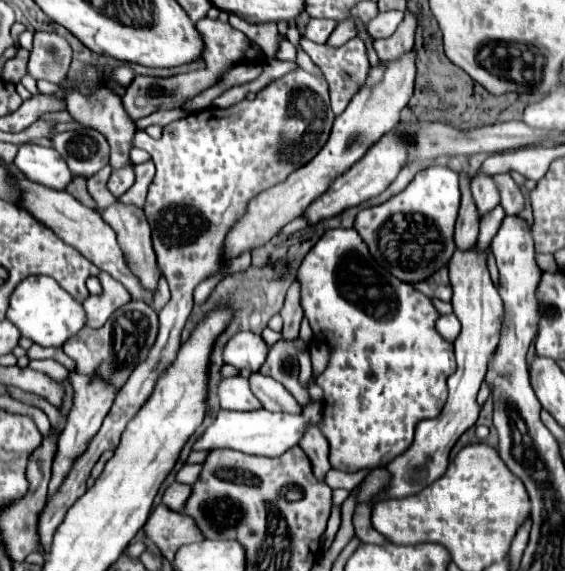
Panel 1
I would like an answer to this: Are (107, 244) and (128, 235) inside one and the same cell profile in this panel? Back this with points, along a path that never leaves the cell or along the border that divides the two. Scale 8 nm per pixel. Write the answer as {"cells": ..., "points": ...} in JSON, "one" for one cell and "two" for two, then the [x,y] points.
{"cells":"two","points":[[98,209],[101,217],[117,233],[118,242],[124,251],[126,264],[137,276],[138,282],[153,296]]}

